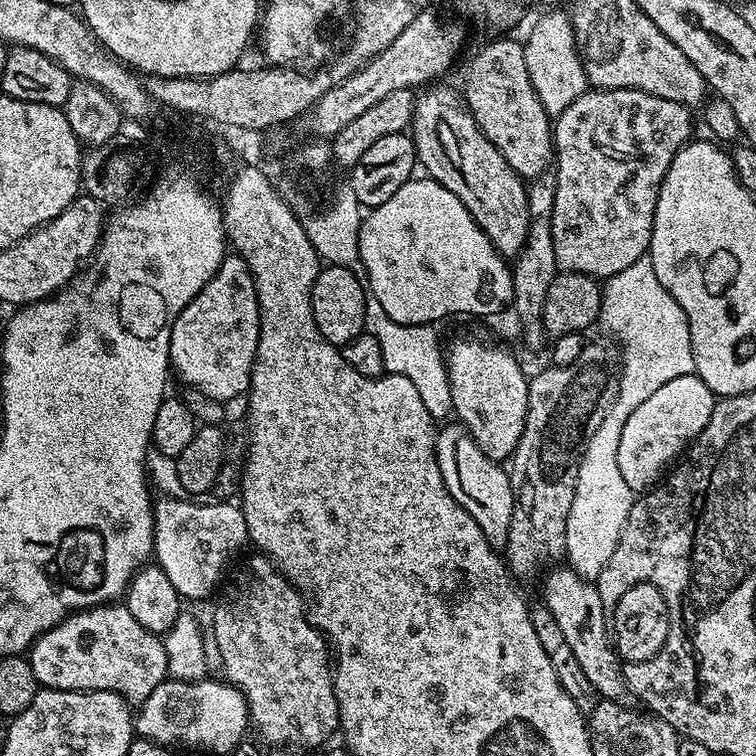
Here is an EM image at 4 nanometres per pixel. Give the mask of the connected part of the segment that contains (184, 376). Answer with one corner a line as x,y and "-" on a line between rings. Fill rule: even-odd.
235,254
225,255
218,266
214,278
202,286
202,290
178,314
170,334
170,350
168,359
173,373
180,375
182,383
189,389
201,391
207,398
229,402
235,396
243,397
248,390
252,377
252,363
258,350
258,334
260,333
260,307
256,297
254,278
242,257

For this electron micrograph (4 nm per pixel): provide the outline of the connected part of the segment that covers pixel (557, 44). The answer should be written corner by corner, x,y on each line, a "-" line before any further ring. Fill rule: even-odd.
567,11
546,13
533,26
532,33
529,34
528,40
523,41
523,46
524,57
526,58
526,74
530,74
530,82
538,94
538,102
542,102
542,106
548,112
549,117
555,118
562,115
566,106
570,106
570,102
574,102
582,93
589,91
590,85
588,76
584,73
584,61
580,58
580,49
576,47
576,35

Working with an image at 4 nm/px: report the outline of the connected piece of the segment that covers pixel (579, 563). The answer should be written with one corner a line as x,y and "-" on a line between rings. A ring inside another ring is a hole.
642,258
638,262
630,262
626,270
607,277
603,281
600,294
600,318
598,328
609,332
611,339
620,349
620,389
618,390
606,418
602,418
602,426
594,430
594,438
590,438
588,448
580,457
578,482
574,490
574,506
570,506
570,514
566,518
566,560
583,580
595,581
602,574
602,566
614,554
620,541
622,530
626,526
626,518
632,509
634,493
626,486
626,478
618,470
618,438
622,438
622,426
626,426
626,418
638,409
646,398
650,397
660,386
665,386
674,378
693,374
692,343
690,342
690,326
682,306
674,302
672,295
658,282
658,274
654,274
651,259

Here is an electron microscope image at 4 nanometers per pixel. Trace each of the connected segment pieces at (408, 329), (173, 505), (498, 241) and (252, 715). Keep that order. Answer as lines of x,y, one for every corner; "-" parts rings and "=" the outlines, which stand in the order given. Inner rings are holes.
368,297
364,329
374,335
382,349
384,369
389,375
409,378
419,397
426,405
435,420
447,419
452,413
453,399
450,395
450,384
447,363
440,349
438,351
438,334
433,325
404,324
394,322
378,300
=
161,497
153,503
153,516
155,518
154,524
154,542
152,543
153,557
157,567
161,568
166,574
170,582
173,583
174,588
178,590
181,599
187,600
200,600
202,598
208,597
212,591
215,590
218,582
222,578
222,574
225,572
226,568
229,566
230,562
233,560
234,556
247,544
249,543
248,531
246,530
246,520
245,514
241,511
239,505
234,502
229,502
226,500
218,500
214,503
216,504
200,504
204,502
197,502
194,500
189,500
186,498
171,498
171,497
=
428,86
416,96
416,105
412,114
412,123
410,125
410,135
414,146
416,147
416,158
421,169
425,168
427,175
433,180
437,180
442,186
446,186
446,190
450,190
450,194
454,194
454,198
458,198
458,202
462,202
462,206
466,206
466,210
474,218
474,222
486,234
486,238
490,238
490,242
495,246
497,252
505,258
515,258
520,253
520,247
524,245
526,234
528,233
528,190
525,181
517,174
512,167
506,162
506,158
502,158
502,154
498,154
498,150
494,146
494,142
490,142
490,138
486,138
486,134
482,134
482,130
474,122
472,113
469,112
467,104
464,103
461,93
456,92
452,88
436,88
440,86
=
252,554
248,560
248,565
244,568
244,573
236,580
236,585
229,590
224,596
224,601
220,605
215,605
212,613
212,626
210,631
217,638
218,651
222,654
222,666
224,667
223,675
227,683
233,684
239,692
243,694
248,703
248,719
251,727
256,728
256,732
261,736
259,739
265,745
275,746
277,748
306,748
315,750
319,744
324,744
332,735
337,735
340,727
340,711
336,701
336,685
334,683
334,672
330,667
330,648
326,643
325,637
310,623
306,615
306,604
296,588
290,581
284,577
276,568
276,565
263,554

